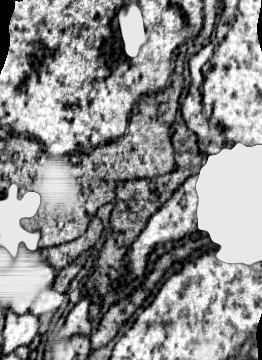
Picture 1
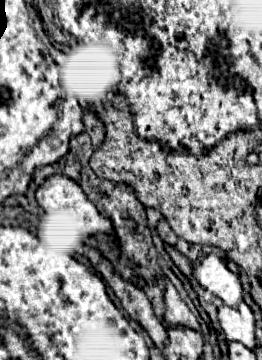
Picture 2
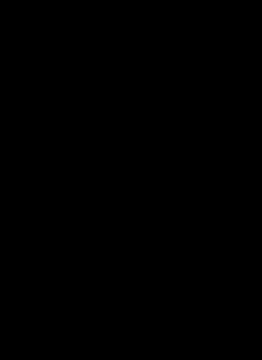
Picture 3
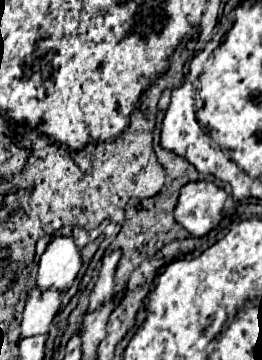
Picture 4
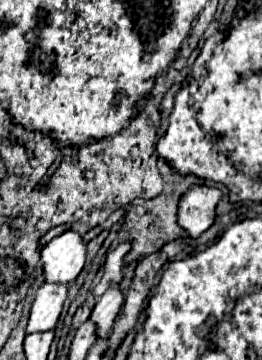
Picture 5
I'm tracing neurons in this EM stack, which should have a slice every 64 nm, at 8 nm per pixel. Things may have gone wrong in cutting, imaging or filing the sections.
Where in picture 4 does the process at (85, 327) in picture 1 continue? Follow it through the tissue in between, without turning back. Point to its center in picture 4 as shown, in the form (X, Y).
(104, 289)

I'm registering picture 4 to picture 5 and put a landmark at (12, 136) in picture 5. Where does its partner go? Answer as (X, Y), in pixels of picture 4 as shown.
(12, 136)

